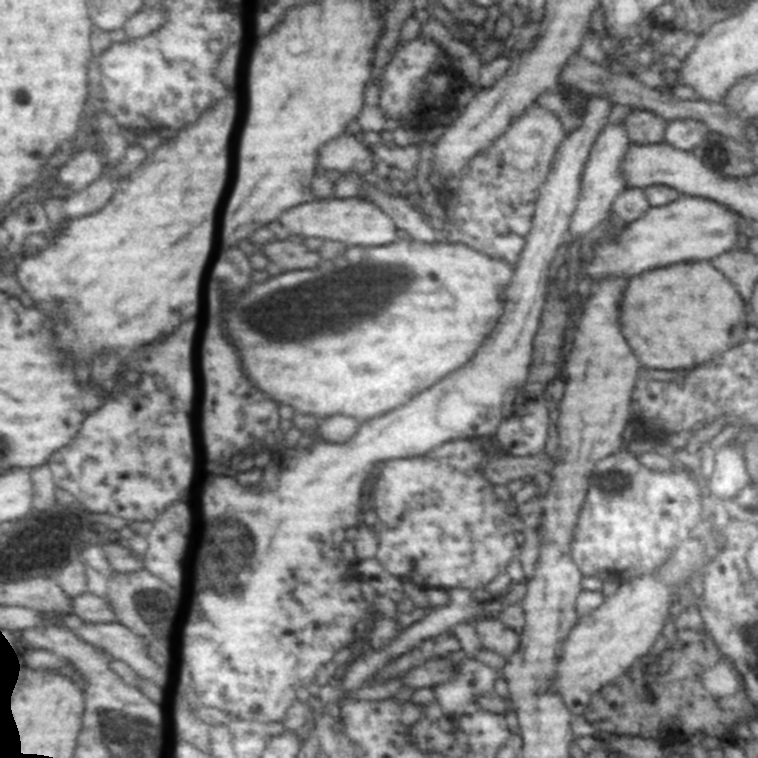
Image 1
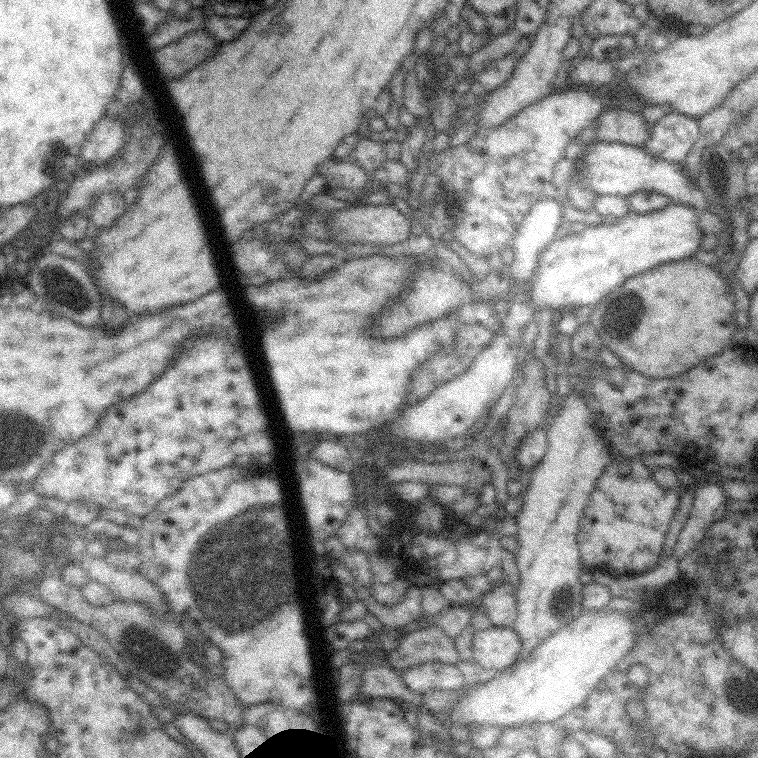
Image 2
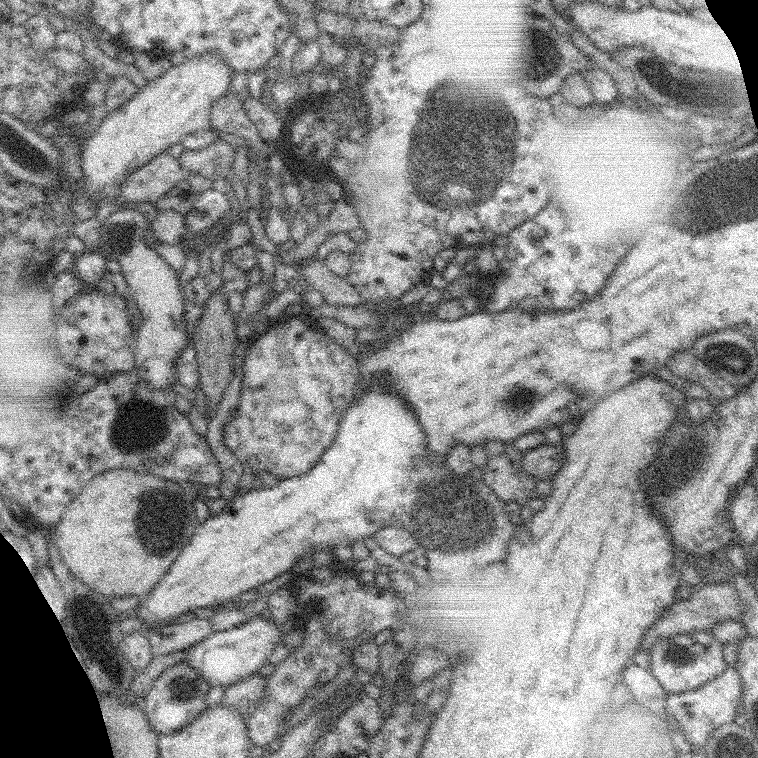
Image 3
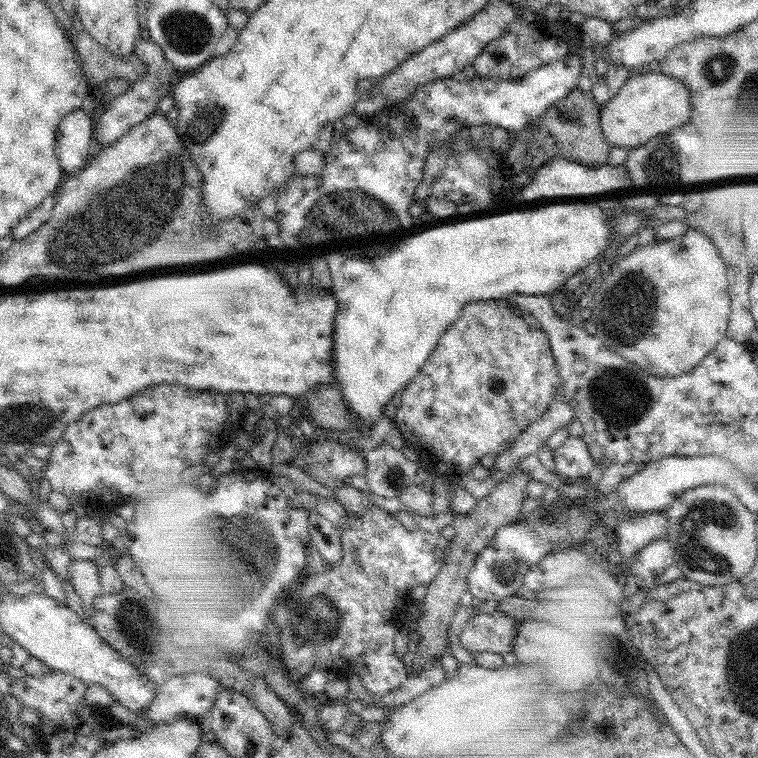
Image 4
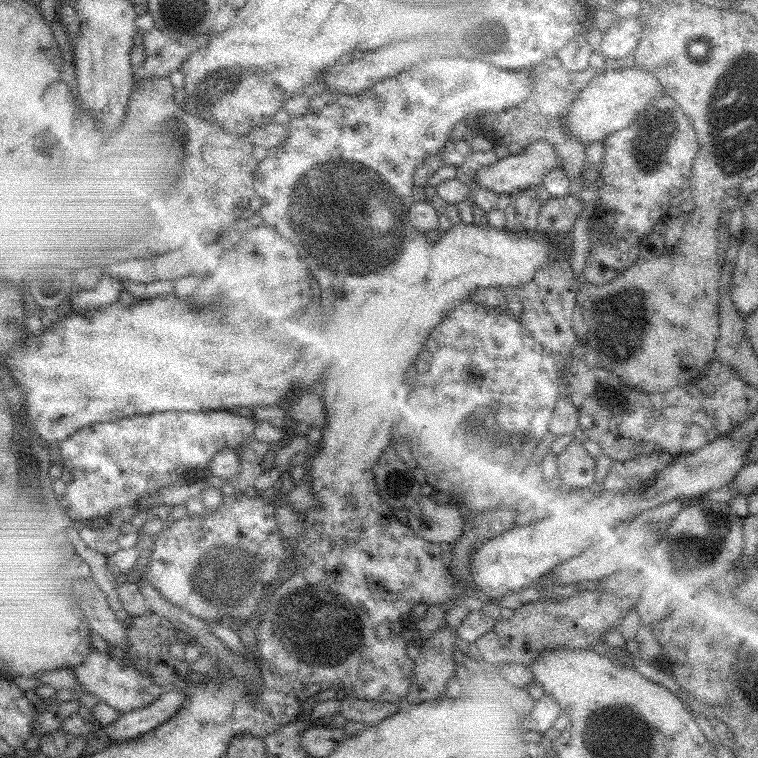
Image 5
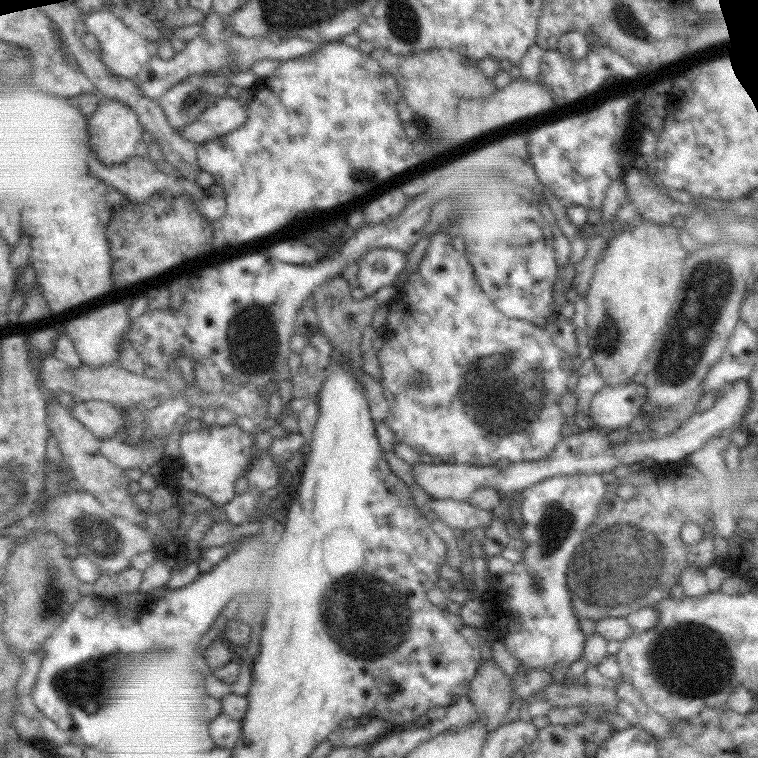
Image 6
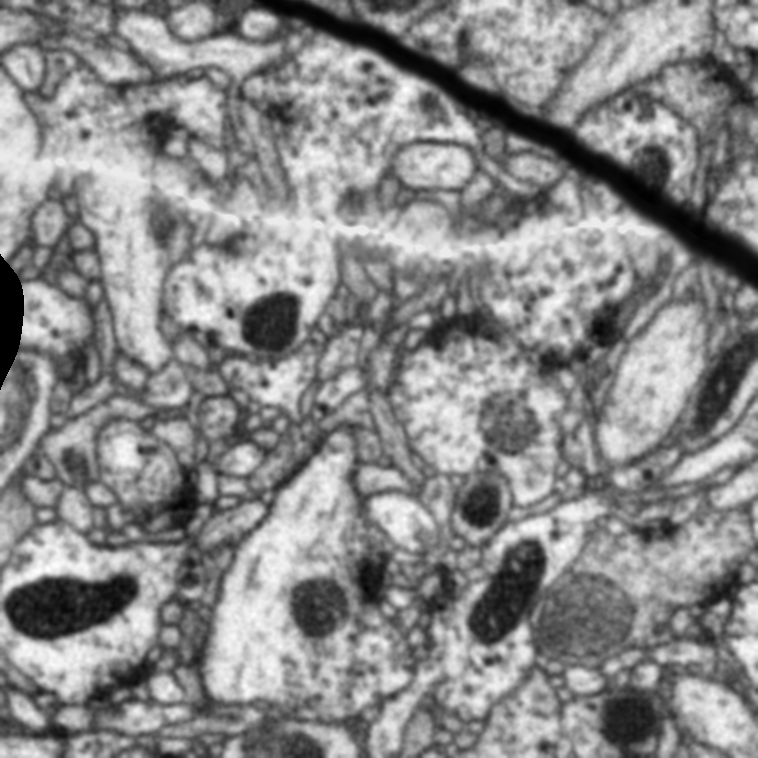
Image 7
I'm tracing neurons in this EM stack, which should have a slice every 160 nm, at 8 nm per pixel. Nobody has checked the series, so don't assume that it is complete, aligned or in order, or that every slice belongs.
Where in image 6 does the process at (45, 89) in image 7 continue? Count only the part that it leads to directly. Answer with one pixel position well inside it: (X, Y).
(7, 220)

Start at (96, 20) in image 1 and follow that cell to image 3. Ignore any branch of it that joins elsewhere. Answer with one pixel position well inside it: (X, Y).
(699, 711)

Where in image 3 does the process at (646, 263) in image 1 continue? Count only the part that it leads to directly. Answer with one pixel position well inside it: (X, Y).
(377, 473)

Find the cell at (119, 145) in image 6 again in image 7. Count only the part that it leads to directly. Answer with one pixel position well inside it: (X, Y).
(193, 22)

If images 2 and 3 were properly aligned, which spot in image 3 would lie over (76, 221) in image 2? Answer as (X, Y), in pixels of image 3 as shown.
(741, 415)

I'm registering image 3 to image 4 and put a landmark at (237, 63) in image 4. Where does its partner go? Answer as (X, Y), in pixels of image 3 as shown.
(620, 646)

